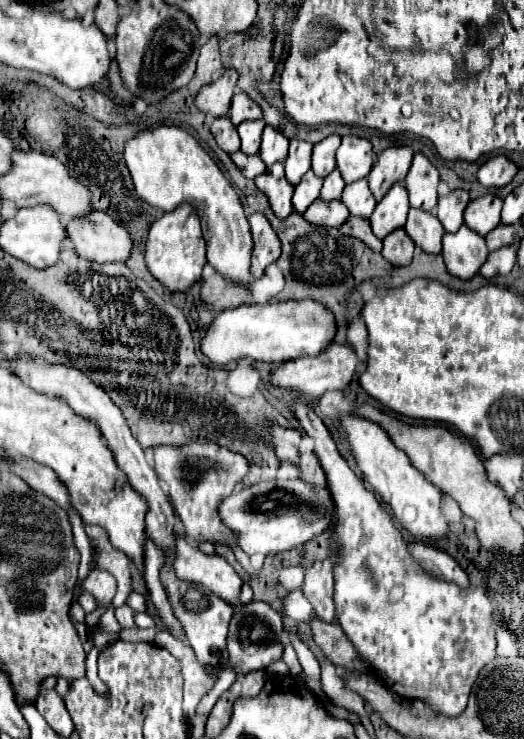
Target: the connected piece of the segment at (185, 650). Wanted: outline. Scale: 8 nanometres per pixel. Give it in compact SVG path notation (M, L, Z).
M158 632L154 642L158 646L164 646L168 652L172 652L180 660L182 676L184 676L184 704L182 704L182 710L184 710L186 718L192 718L200 698L214 686L218 676L208 672L204 666L200 666L200 662L196 662L196 656L192 654L192 648L186 646L182 640L172 638L170 632Z

